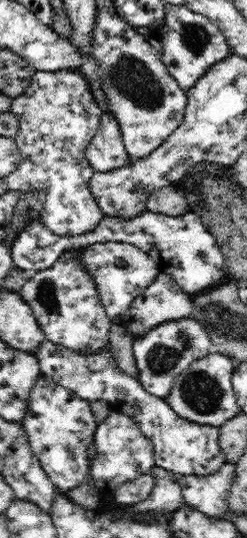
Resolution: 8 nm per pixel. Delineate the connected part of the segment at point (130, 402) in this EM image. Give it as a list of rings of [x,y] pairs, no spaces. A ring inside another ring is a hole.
[[[45,339],[36,346],[34,356],[40,365],[42,375],[52,379],[56,384],[71,390],[77,394],[81,399],[87,401],[106,401],[112,405],[113,411],[118,411],[122,414],[131,415],[138,423],[140,430],[143,431],[144,436],[147,436],[152,442],[155,453],[155,466],[168,471],[176,472],[178,476],[182,475],[196,475],[209,476],[215,474],[225,463],[227,463],[225,455],[219,446],[219,427],[198,424],[192,422],[182,416],[178,416],[173,408],[163,398],[158,398],[150,394],[139,382],[121,369],[116,363],[111,360],[111,353],[104,350],[100,354],[92,354],[92,356],[81,356],[80,353],[72,349],[66,349],[65,346],[54,344],[52,341]]]

